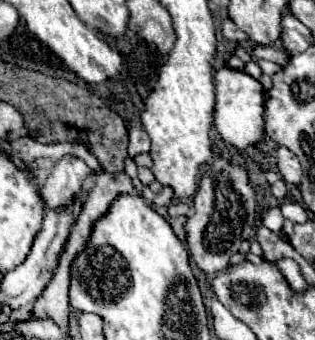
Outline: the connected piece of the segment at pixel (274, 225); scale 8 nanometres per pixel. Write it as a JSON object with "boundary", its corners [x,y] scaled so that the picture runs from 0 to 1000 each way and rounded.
{"boundary":[[[883,609],[857,615],[857,621],[838,632],[838,644],[832,644],[832,662],[851,668],[857,679],[870,679],[870,685],[895,674],[895,656],[902,656],[902,638],[895,638],[895,626],[889,626]]]}

